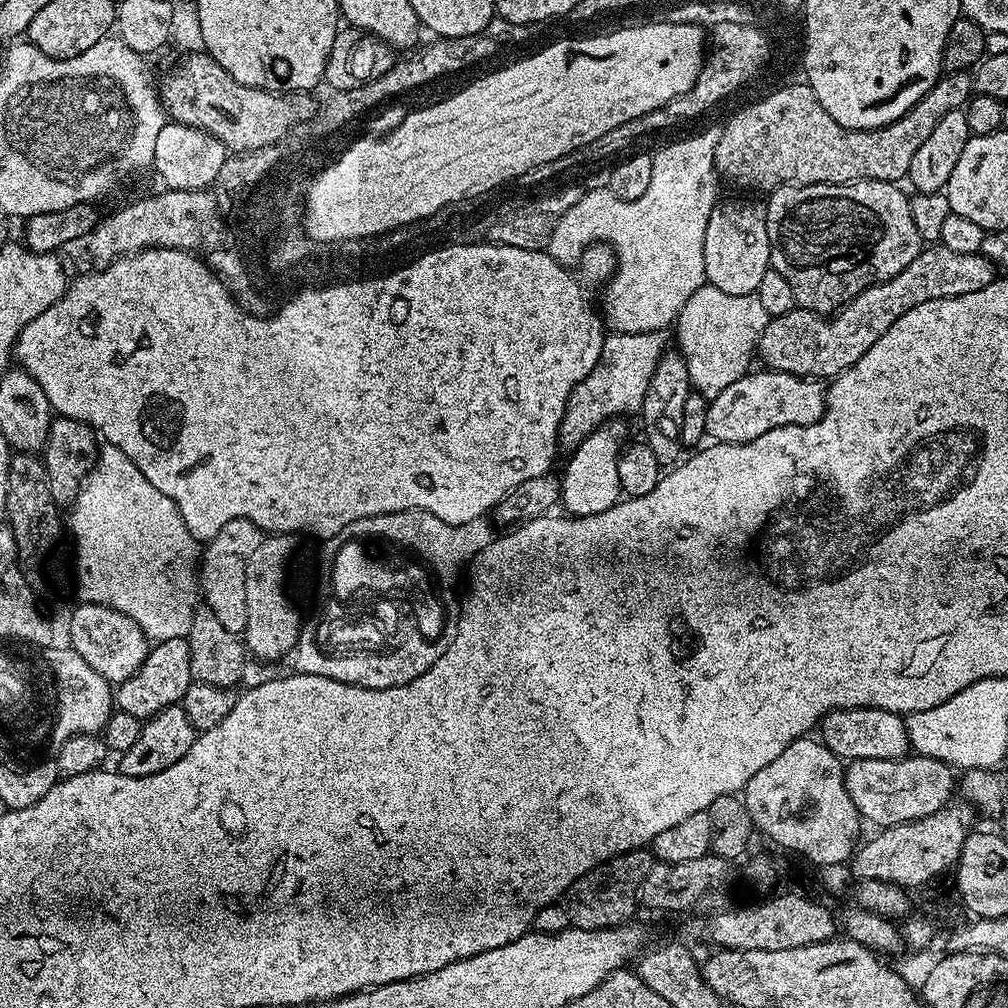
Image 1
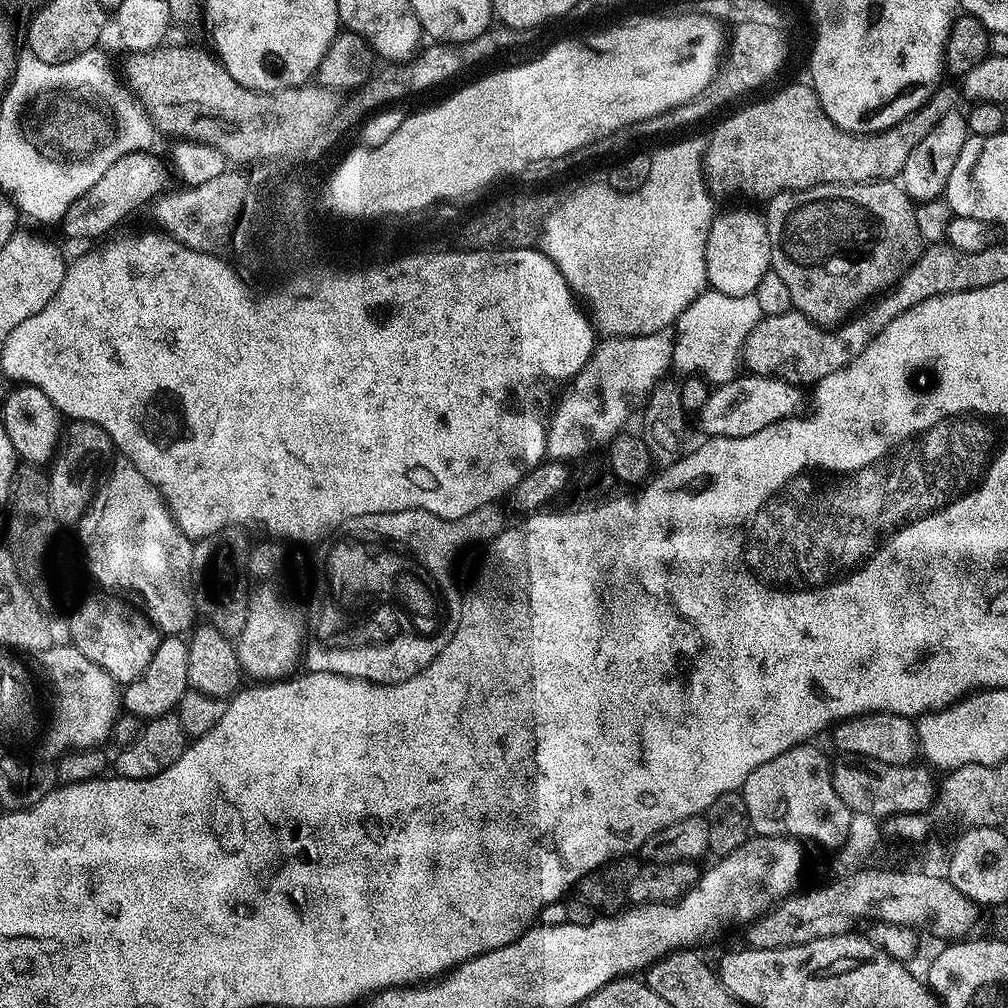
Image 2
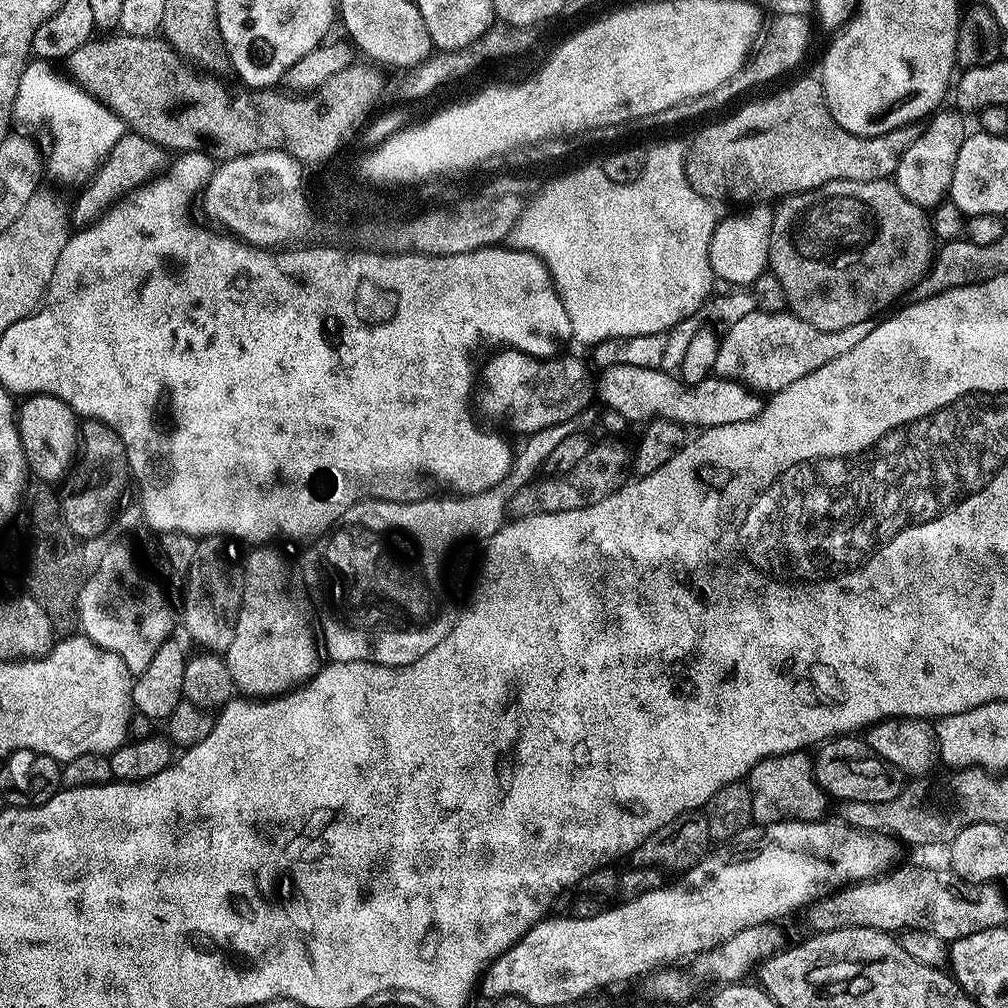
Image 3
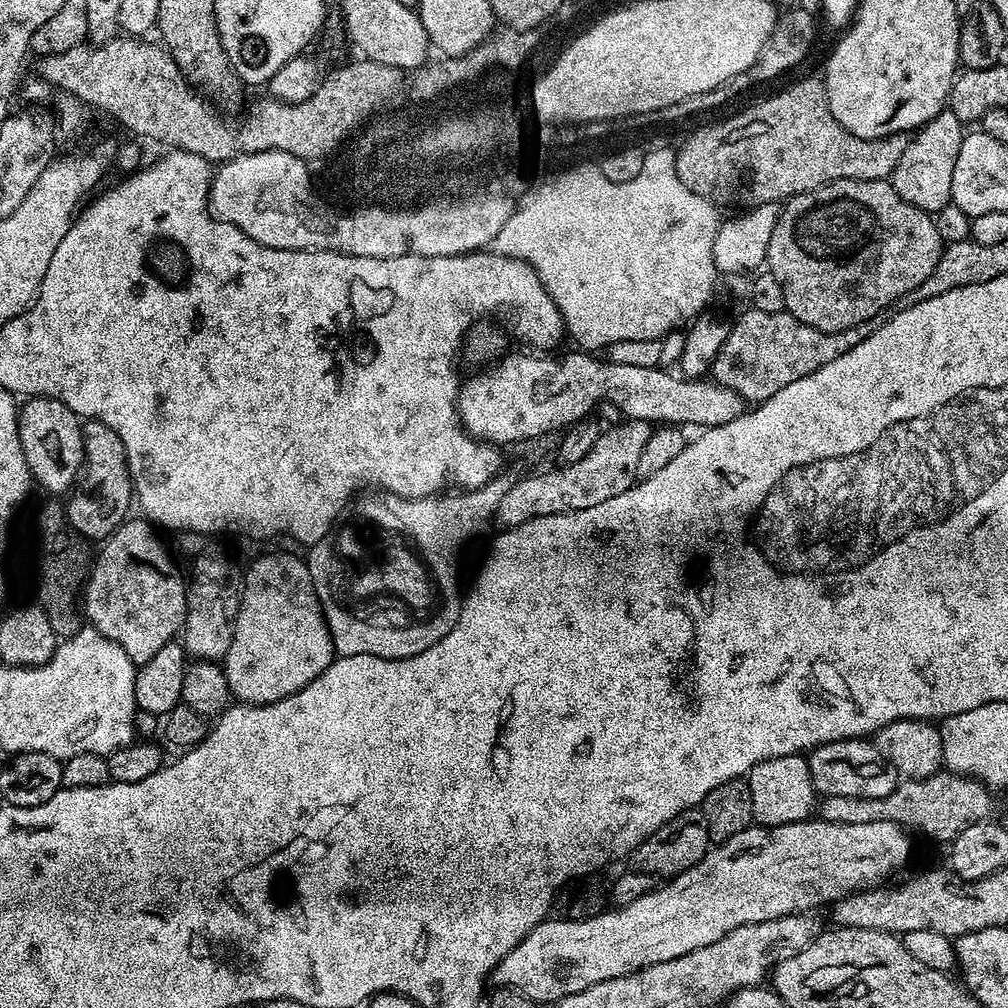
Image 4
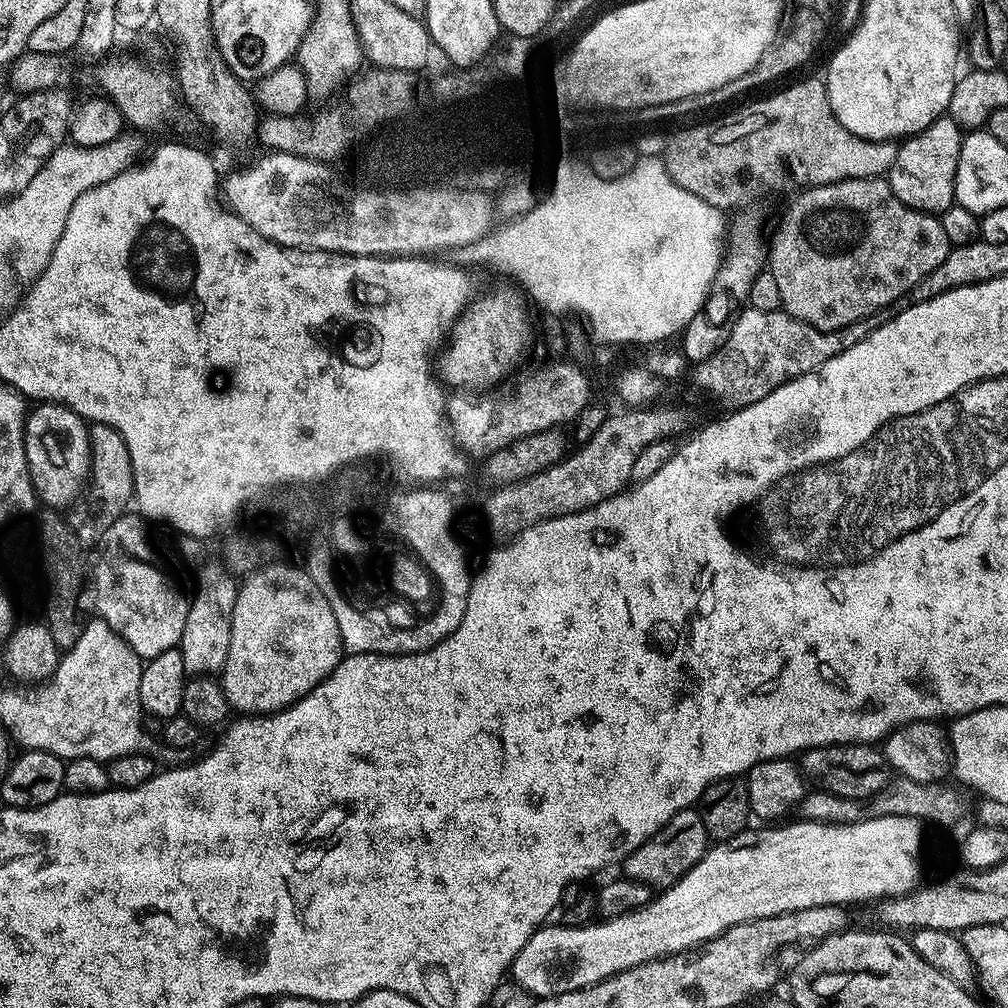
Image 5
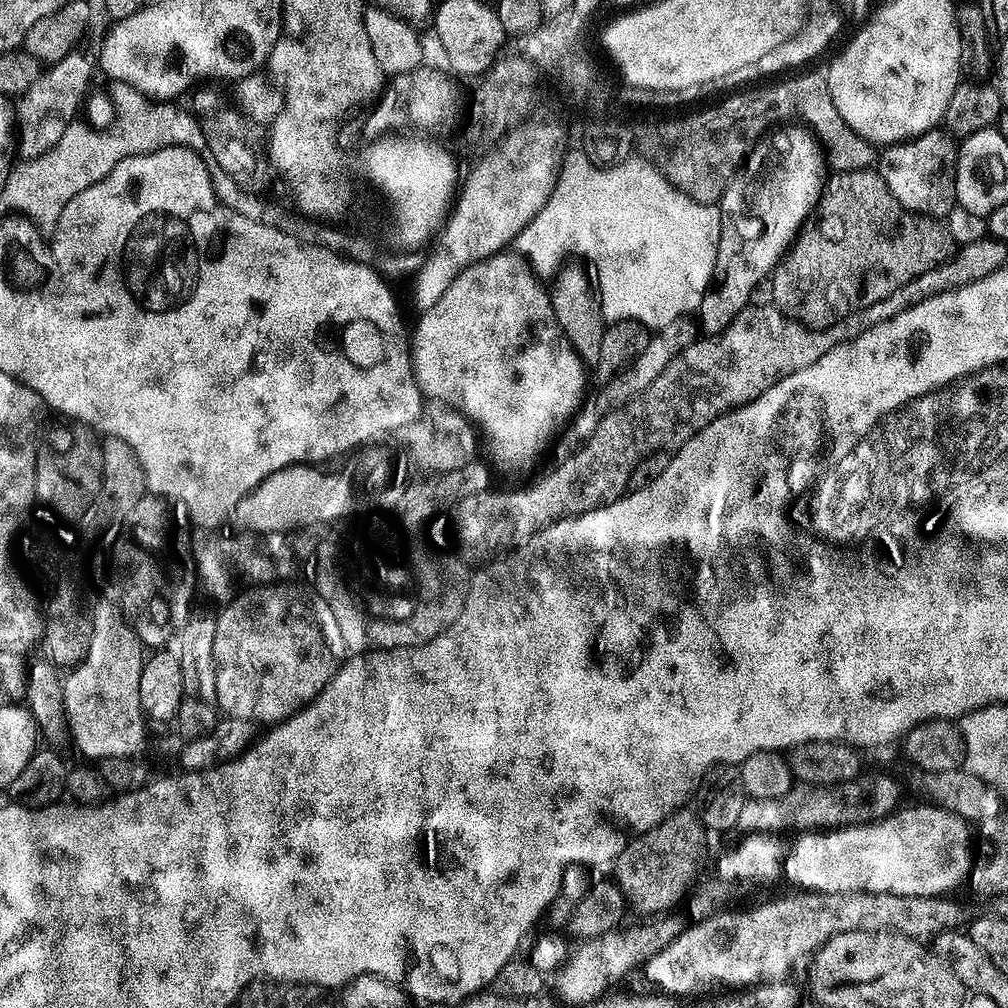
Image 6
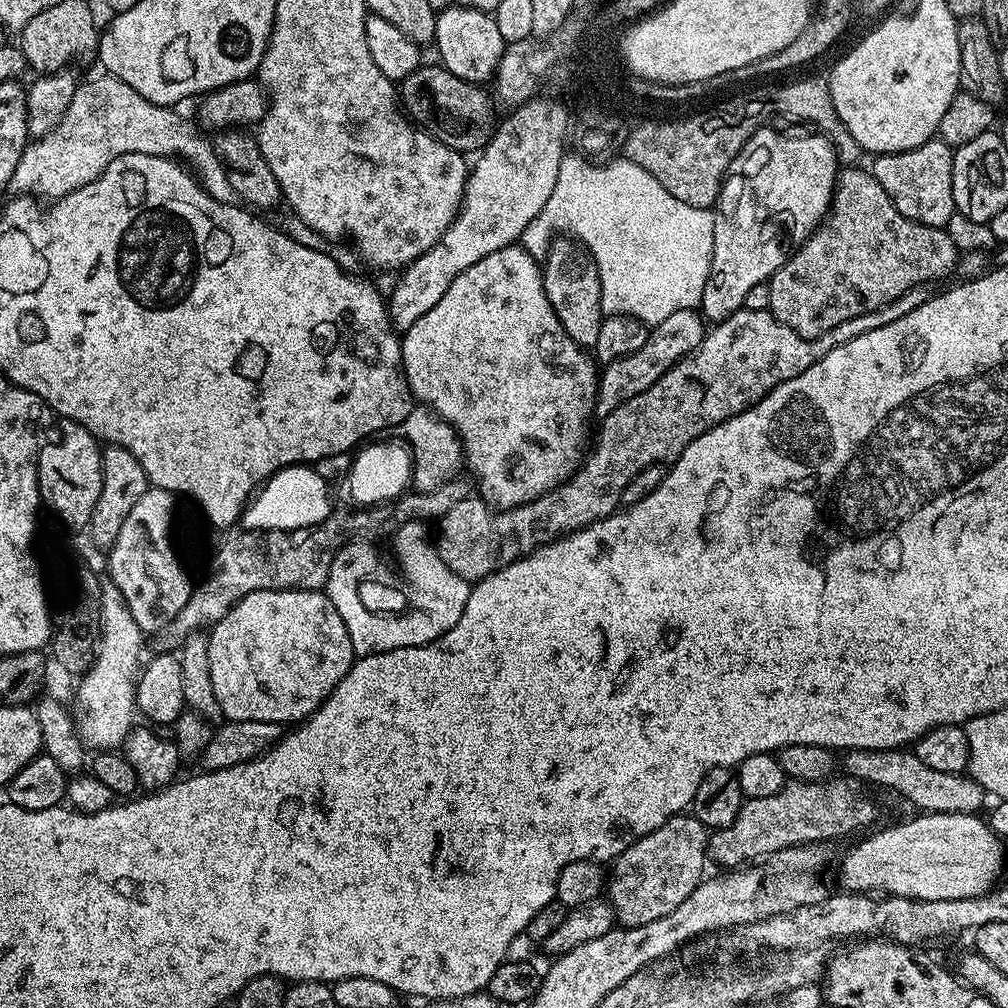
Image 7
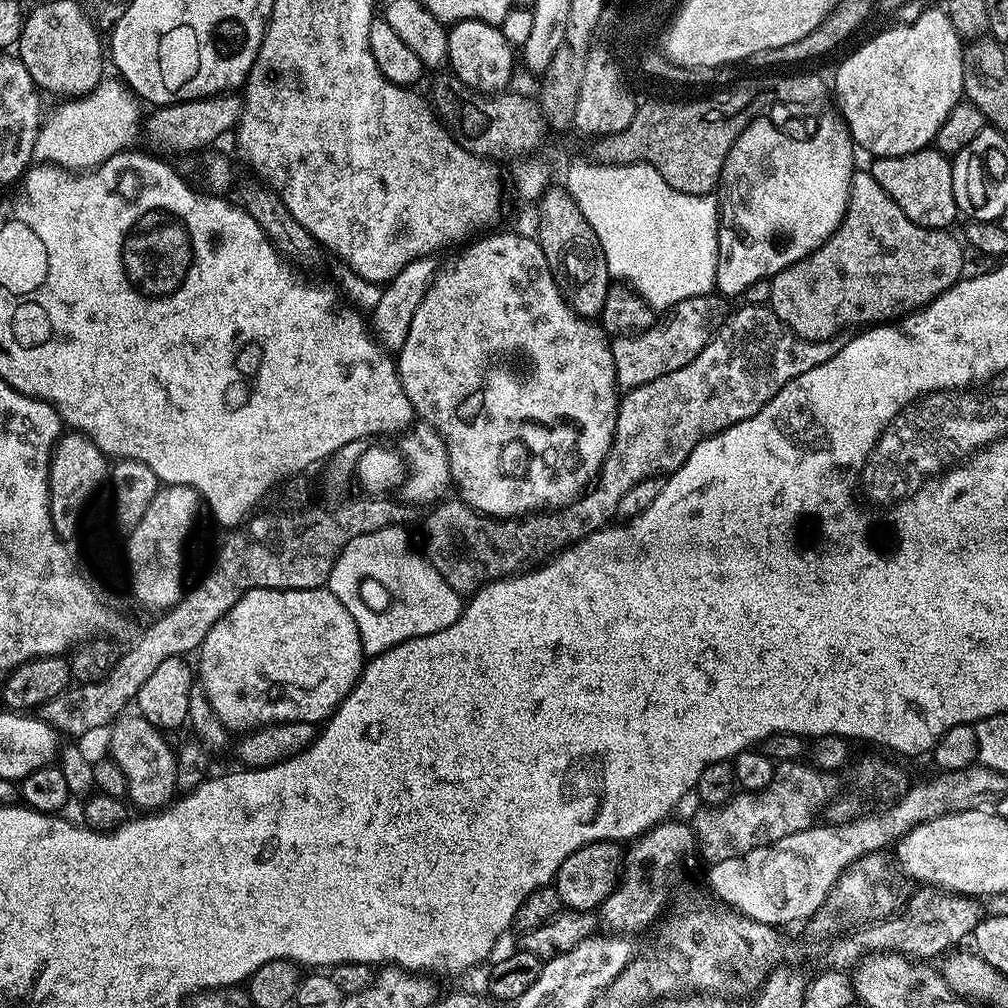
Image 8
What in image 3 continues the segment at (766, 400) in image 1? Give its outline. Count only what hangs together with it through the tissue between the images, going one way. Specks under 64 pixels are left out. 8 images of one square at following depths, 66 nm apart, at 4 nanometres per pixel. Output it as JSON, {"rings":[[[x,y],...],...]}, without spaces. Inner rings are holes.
{"rings":[[[614,365],[603,369],[600,396],[607,410],[617,411],[627,422],[649,422],[660,417],[681,426],[697,424],[703,430],[714,426],[746,423],[764,412],[766,404],[761,393],[739,381],[711,376],[702,382],[686,385],[679,377],[660,368]]]}

